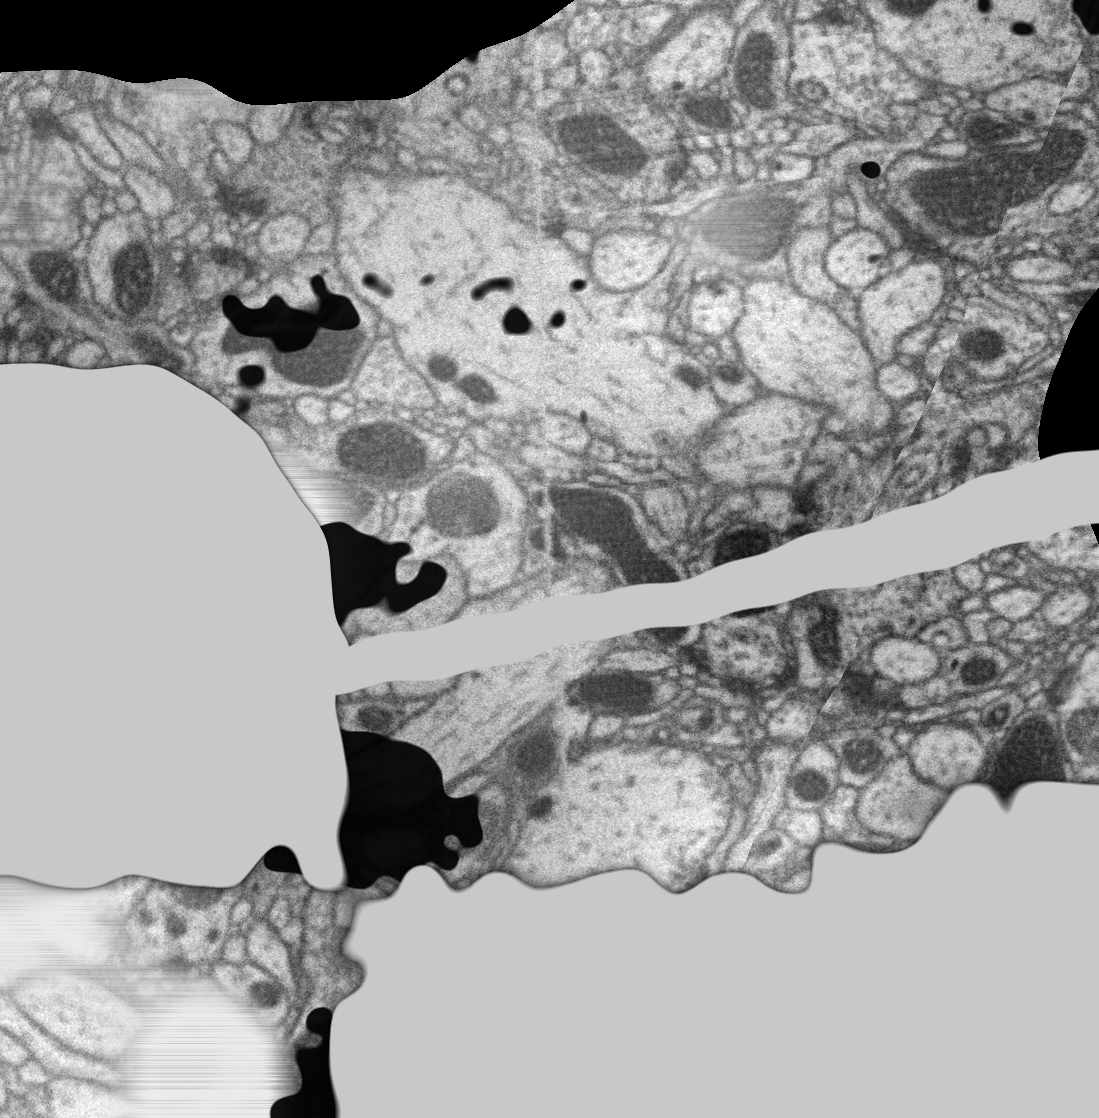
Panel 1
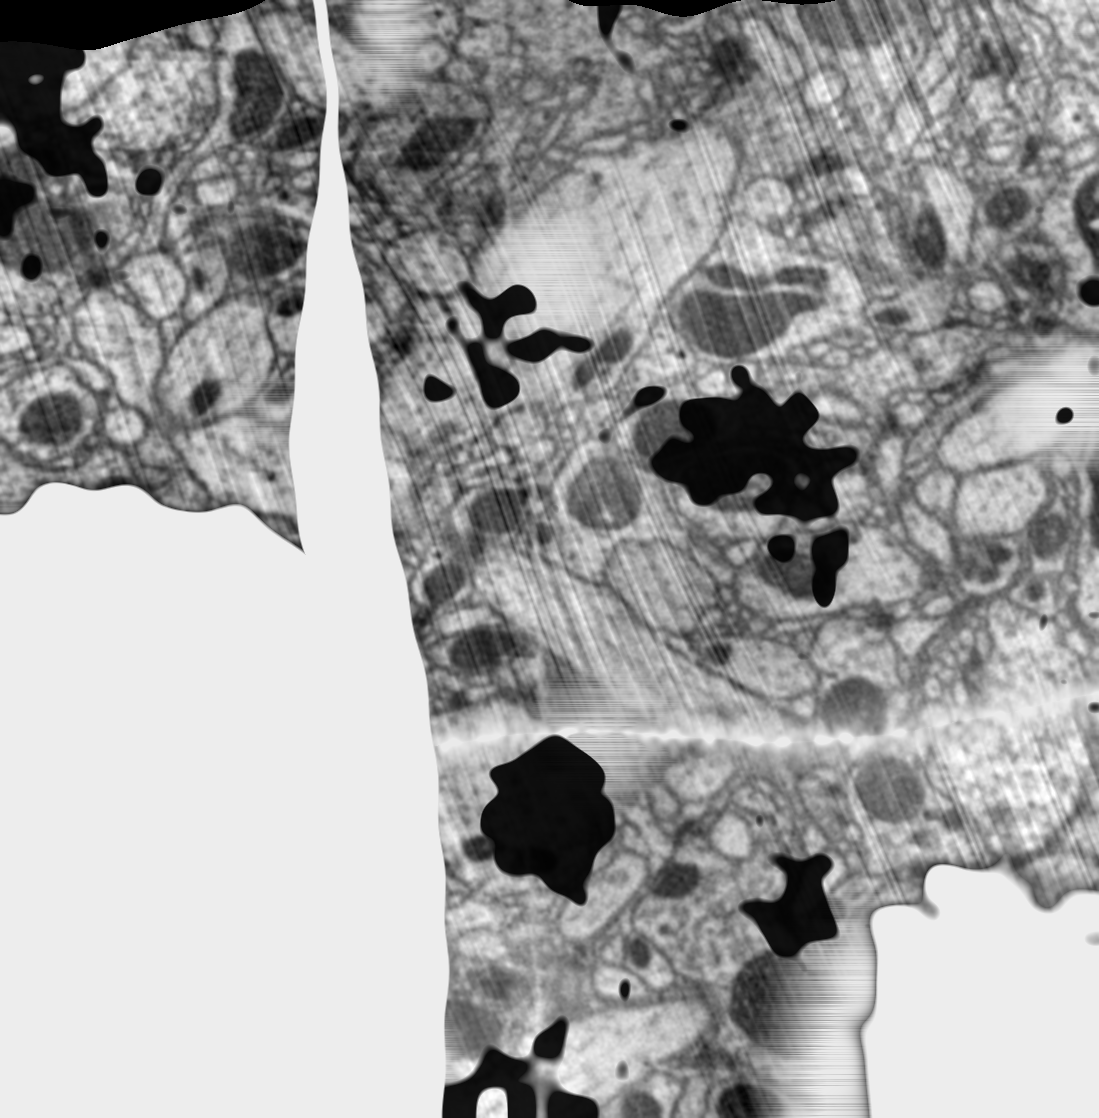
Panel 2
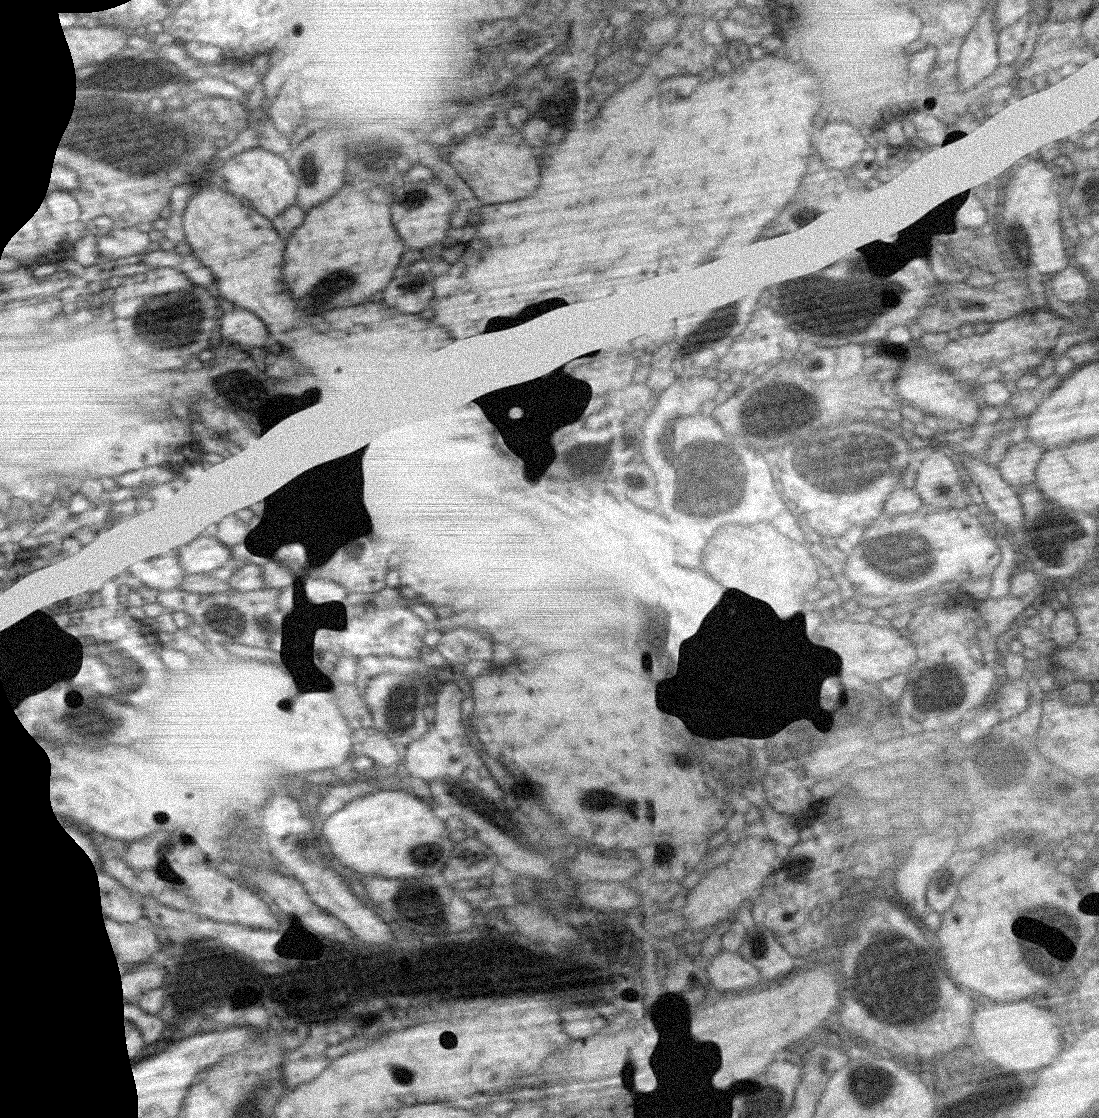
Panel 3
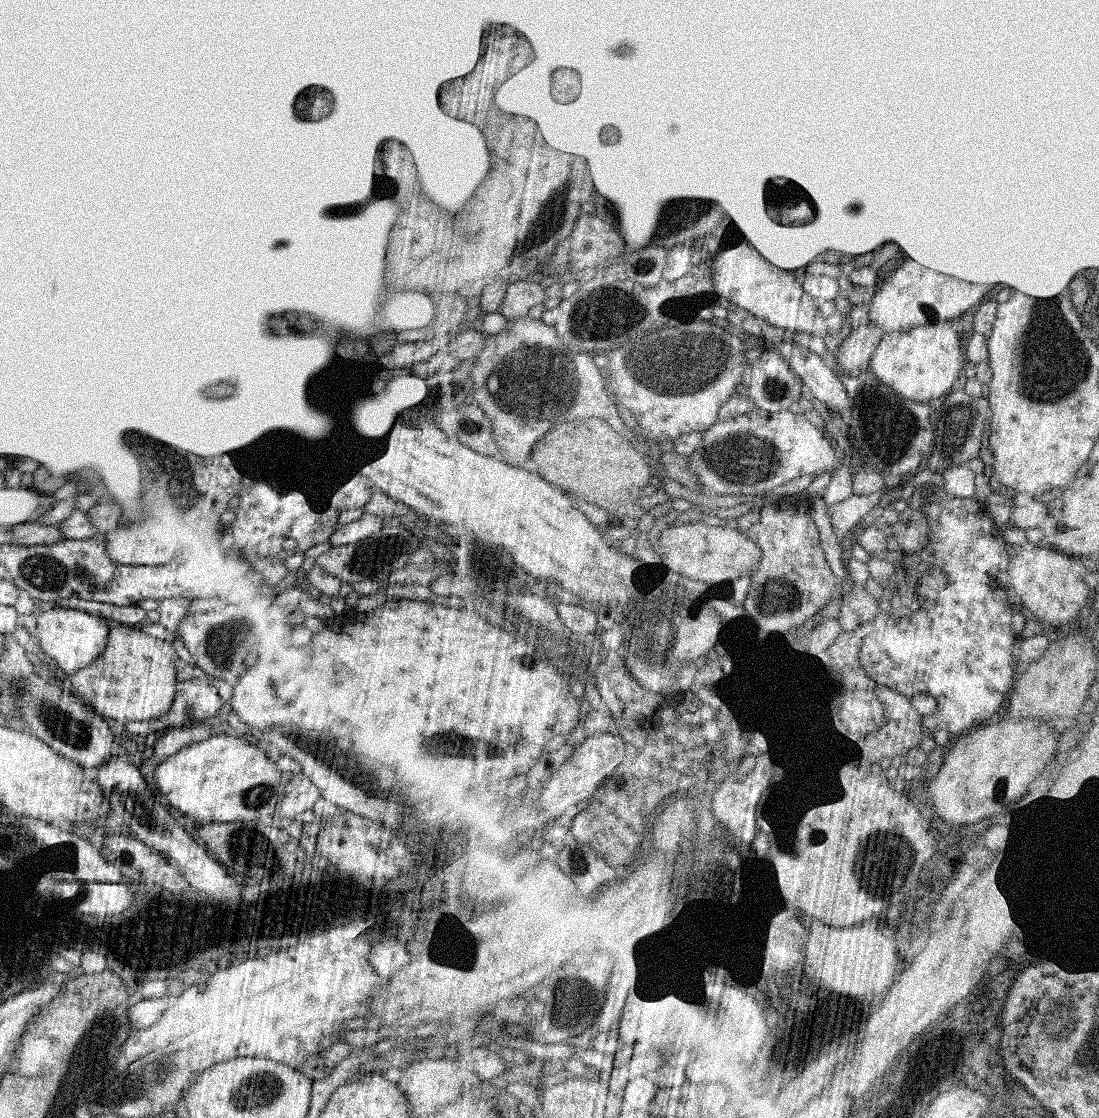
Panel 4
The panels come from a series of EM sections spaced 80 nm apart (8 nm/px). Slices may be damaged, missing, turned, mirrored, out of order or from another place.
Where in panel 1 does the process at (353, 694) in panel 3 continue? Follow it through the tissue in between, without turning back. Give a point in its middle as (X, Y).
(864, 754)

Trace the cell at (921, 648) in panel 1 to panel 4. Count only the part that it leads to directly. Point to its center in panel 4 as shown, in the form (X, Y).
(140, 544)

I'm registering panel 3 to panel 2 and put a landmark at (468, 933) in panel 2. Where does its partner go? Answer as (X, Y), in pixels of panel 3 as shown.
(578, 886)

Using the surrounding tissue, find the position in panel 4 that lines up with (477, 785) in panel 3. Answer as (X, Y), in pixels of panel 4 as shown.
(302, 720)

